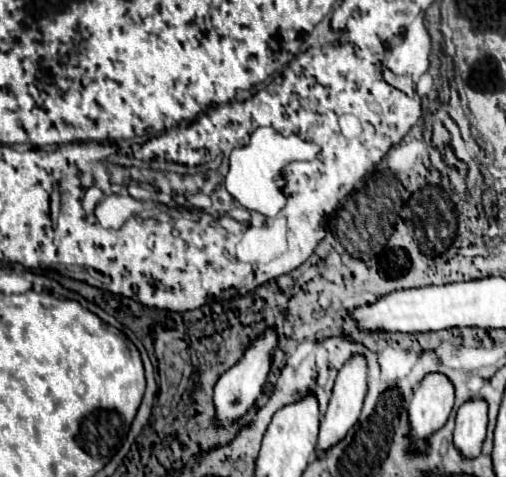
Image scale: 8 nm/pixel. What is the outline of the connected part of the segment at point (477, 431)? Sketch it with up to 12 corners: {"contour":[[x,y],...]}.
{"contour":[[485,399],[459,407],[453,441],[461,455],[481,453]]}

